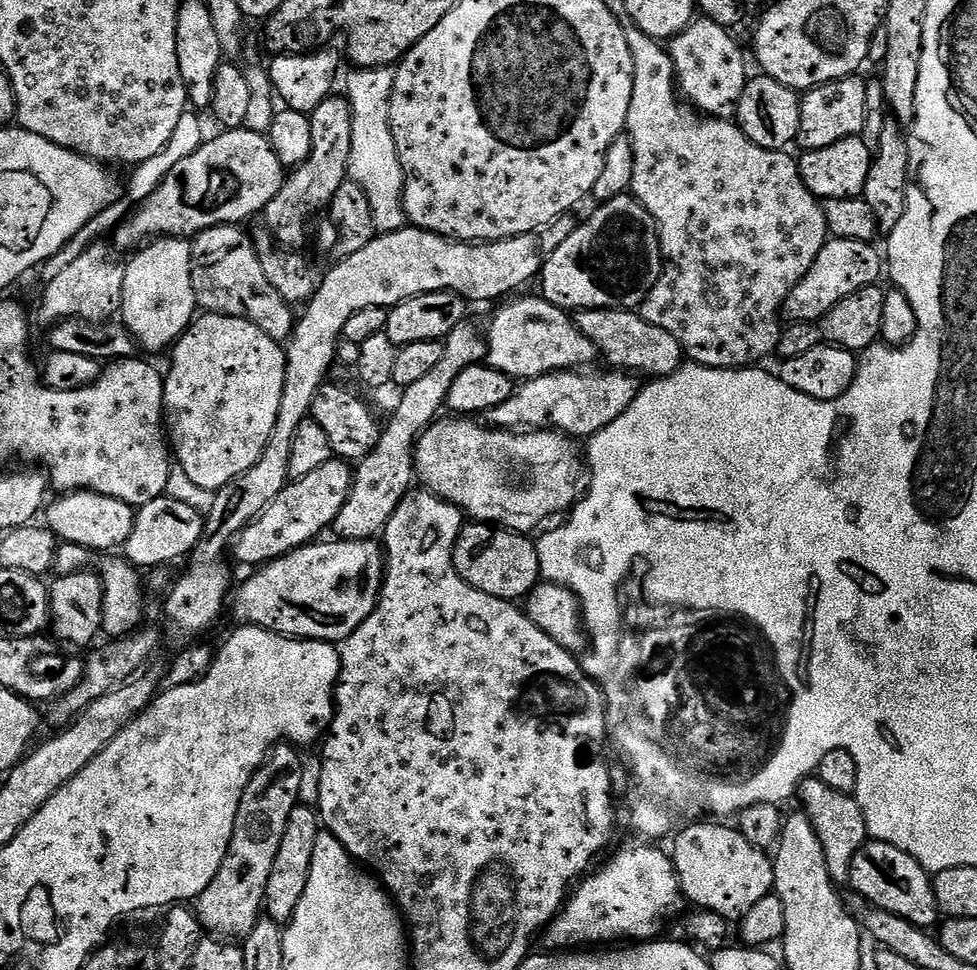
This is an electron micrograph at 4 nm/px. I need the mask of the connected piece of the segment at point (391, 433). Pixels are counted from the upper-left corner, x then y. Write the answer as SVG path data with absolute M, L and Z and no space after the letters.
M471 322L454 326L454 330L450 330L450 334L444 337L442 343L444 349L442 350L442 359L438 361L438 366L434 366L434 370L430 370L430 374L426 374L426 378L421 378L418 382L414 382L414 386L405 388L399 393L400 401L397 402L396 409L393 410L392 417L389 418L388 424L386 420L386 423L383 425L378 446L374 446L374 450L370 455L365 456L363 460L355 465L354 475L352 477L352 489L348 495L348 500L342 506L342 510L338 510L338 518L331 527L331 531L335 533L339 539L370 540L379 537L381 533L383 533L385 526L387 526L390 522L390 518L394 514L394 510L398 510L402 498L407 496L410 489L413 487L414 453L416 451L417 440L419 440L420 435L424 433L428 427L436 423L438 417L445 411L450 388L454 386L454 380L458 378L458 374L462 374L462 370L479 364L485 359L485 337L482 335L481 329L479 332Z

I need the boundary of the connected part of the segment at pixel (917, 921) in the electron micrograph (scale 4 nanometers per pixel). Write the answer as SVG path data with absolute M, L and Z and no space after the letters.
M869 839L854 854L850 876L851 891L869 900L875 908L890 910L890 914L898 914L898 918L906 918L906 922L914 922L914 926L925 930L937 927L942 913L934 898L932 876L914 857L898 850L898 846Z

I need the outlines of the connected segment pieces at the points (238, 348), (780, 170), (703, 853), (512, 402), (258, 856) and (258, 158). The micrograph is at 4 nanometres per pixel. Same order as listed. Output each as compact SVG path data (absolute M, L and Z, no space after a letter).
M217 312L197 315L188 331L183 332L171 349L172 369L164 376L164 414L170 429L170 448L175 463L186 470L197 486L219 490L238 478L268 444L278 418L288 361L281 341L270 338L243 315L223 316Z
M628 22L624 24L626 42L630 46L630 54L634 58L634 94L630 94L630 114L626 135L634 146L634 178L632 179L631 195L636 197L640 205L646 209L656 220L656 229L660 231L660 249L664 255L664 269L650 294L640 305L638 311L650 326L659 326L660 329L674 334L678 338L684 355L693 364L701 364L707 368L750 368L759 365L769 355L775 353L782 331L781 312L794 286L802 282L806 270L814 266L814 258L823 250L830 239L826 226L824 209L821 201L802 182L800 165L795 159L788 157L787 151L775 152L766 150L750 138L740 125L728 118L709 118L696 111L682 99L675 83L676 71L672 65L669 49L661 41L650 38L638 26Z
M692 824L680 830L675 833L670 855L689 905L697 904L697 909L716 912L725 918L743 918L754 902L762 902L762 898L773 895L776 883L769 853L746 842L735 827Z
M569 370L525 380L502 406L494 406L494 410L486 413L487 423L505 430L555 430L578 440L589 439L620 418L642 387L641 381L631 373L607 371L592 374Z
M287 742L276 745L268 753L264 765L252 775L242 794L226 858L222 858L222 866L218 874L214 874L214 882L210 882L210 886L206 886L204 893L194 901L200 925L213 937L228 942L243 941L262 918L266 882L270 882L274 858L278 854L278 846L282 846L286 822L301 803L304 764L296 752L299 751Z
M247 126L229 128L221 136L205 139L190 158L182 158L170 174L131 214L114 229L117 249L139 250L145 244L165 236L195 238L200 232L220 224L243 225L251 216L259 217L264 207L282 190L286 169L263 132L251 132Z

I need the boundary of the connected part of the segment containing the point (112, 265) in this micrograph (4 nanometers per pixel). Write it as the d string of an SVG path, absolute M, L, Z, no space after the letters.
M97 242L91 244L86 250L86 254L82 254L74 262L70 262L70 266L66 266L61 273L55 278L50 278L43 285L44 293L40 296L40 320L47 326L55 326L61 324L64 320L91 320L93 322L108 322L119 313L122 306L122 286L124 285L125 265L119 264L112 257L113 249L107 248L107 243Z

